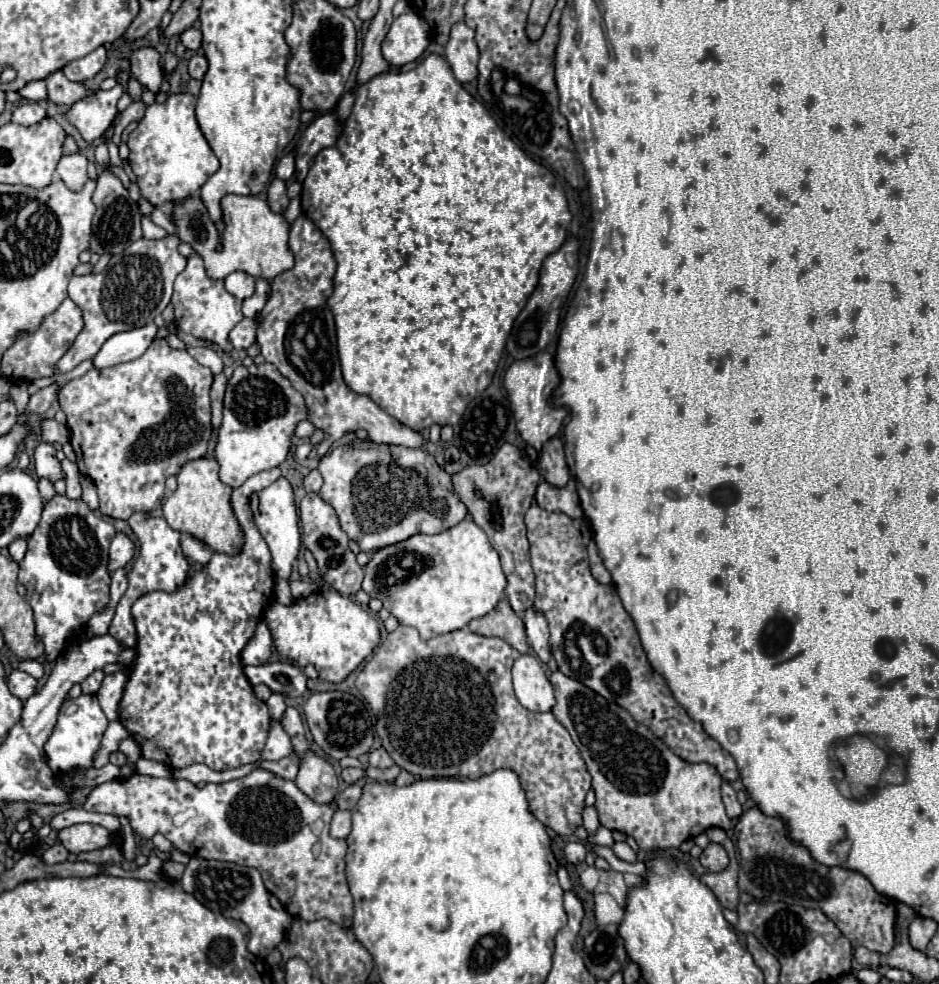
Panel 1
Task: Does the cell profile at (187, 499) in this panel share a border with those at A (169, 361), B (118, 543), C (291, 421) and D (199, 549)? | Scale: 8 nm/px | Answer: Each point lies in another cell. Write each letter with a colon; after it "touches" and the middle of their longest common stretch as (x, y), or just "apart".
A: touches (189, 461)
B: apart
C: touches (218, 472)
D: touches (198, 539)

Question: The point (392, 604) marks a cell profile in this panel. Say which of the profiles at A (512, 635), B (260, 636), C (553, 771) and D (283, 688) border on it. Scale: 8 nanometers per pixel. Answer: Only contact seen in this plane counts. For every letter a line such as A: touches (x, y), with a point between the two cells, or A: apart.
A: touches (483, 615)
B: apart
C: touches (431, 637)
D: apart

